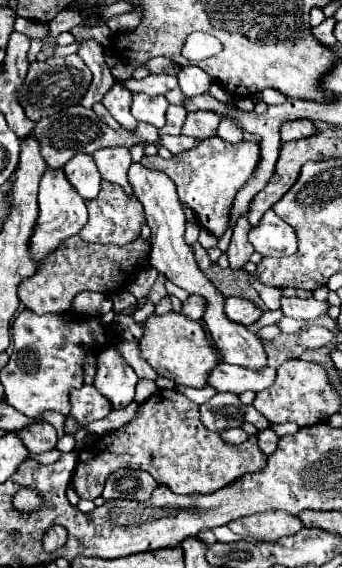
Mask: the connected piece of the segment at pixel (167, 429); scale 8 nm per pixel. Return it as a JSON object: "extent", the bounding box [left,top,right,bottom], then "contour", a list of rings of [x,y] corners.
{"extent":[72,391,268,499],"contour":[[[158,391],[140,405],[140,413],[124,429],[102,435],[88,443],[78,455],[72,485],[82,499],[96,499],[104,481],[118,467],[148,471],[158,483],[168,485],[178,495],[208,495],[246,473],[266,467],[268,457],[258,449],[258,435],[250,435],[242,445],[220,443],[220,435],[206,429],[200,421],[198,405],[178,391]]]}

